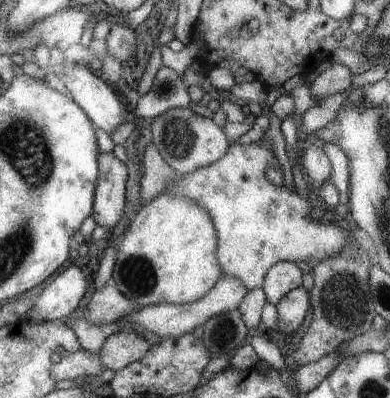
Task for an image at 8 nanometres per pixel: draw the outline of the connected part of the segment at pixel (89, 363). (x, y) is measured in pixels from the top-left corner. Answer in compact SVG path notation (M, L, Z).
M78 348L65 357L60 358L58 363L51 365L50 375L56 379L76 379L83 375L98 376L103 371L99 360L99 353L90 353L88 350Z

